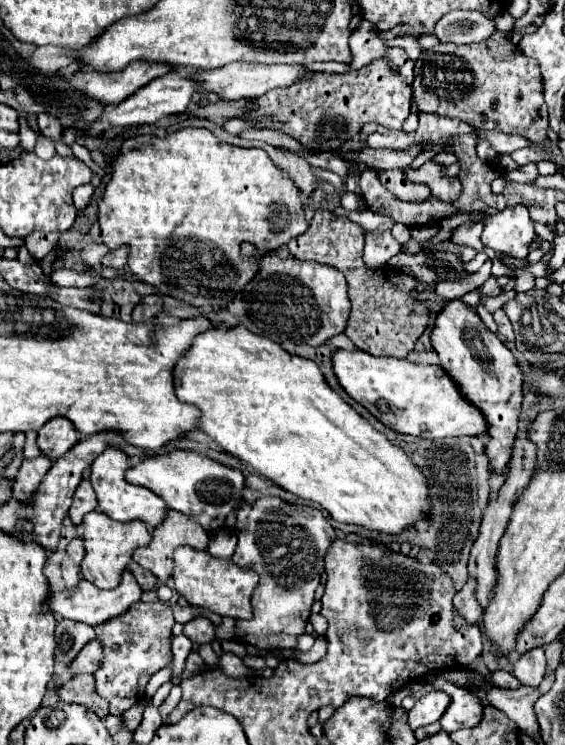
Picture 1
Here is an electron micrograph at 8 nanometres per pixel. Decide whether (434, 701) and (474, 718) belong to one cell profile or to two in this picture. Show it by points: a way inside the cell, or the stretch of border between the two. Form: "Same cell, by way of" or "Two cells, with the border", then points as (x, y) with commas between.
Two cells, with the border (430, 689), (443, 691), (444, 693), (447, 693), (451, 699), (449, 707), (446, 709), (446, 712), (442, 715), (442, 718), (439, 720), (439, 722)

